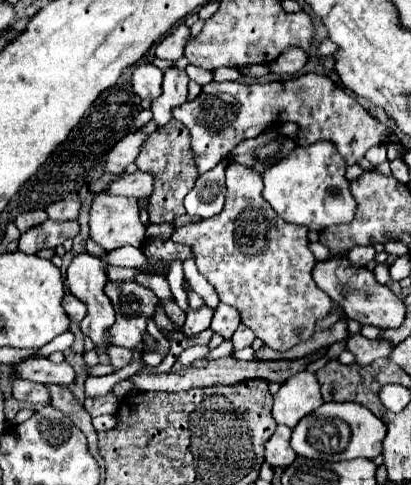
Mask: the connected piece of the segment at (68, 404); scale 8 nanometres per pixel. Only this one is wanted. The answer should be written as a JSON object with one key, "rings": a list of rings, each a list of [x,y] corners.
{"rings":[[[47,385],[47,387],[49,387],[49,393],[51,393],[49,403],[55,409],[63,411],[85,433],[85,437],[89,441],[89,453],[95,457],[95,461],[103,463],[103,459],[101,459],[101,455],[97,451],[97,433],[95,433],[95,429],[91,425],[91,415],[75,401],[73,393],[67,387],[59,387],[59,385]]]}

